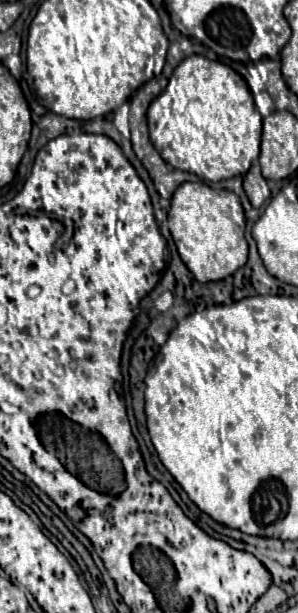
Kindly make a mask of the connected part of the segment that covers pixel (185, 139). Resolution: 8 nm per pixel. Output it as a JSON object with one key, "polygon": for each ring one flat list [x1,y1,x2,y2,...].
{"polygon":[[198,54,188,56,176,66,166,90,148,108,148,126,150,126,150,142,170,166,194,172,206,182,220,182,246,174,252,162,260,154,262,116,254,104,246,80,230,66,208,60]]}

